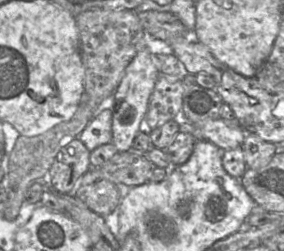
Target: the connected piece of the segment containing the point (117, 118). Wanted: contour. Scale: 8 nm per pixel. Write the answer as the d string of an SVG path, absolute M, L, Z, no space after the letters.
M144 32L144 46L138 50L125 70L125 74L113 94L114 109L112 117L112 143L118 152L132 148L133 141L139 131L150 132L144 128L144 119L148 109L149 98L156 84L159 72L152 61L152 54L147 40L153 39Z

